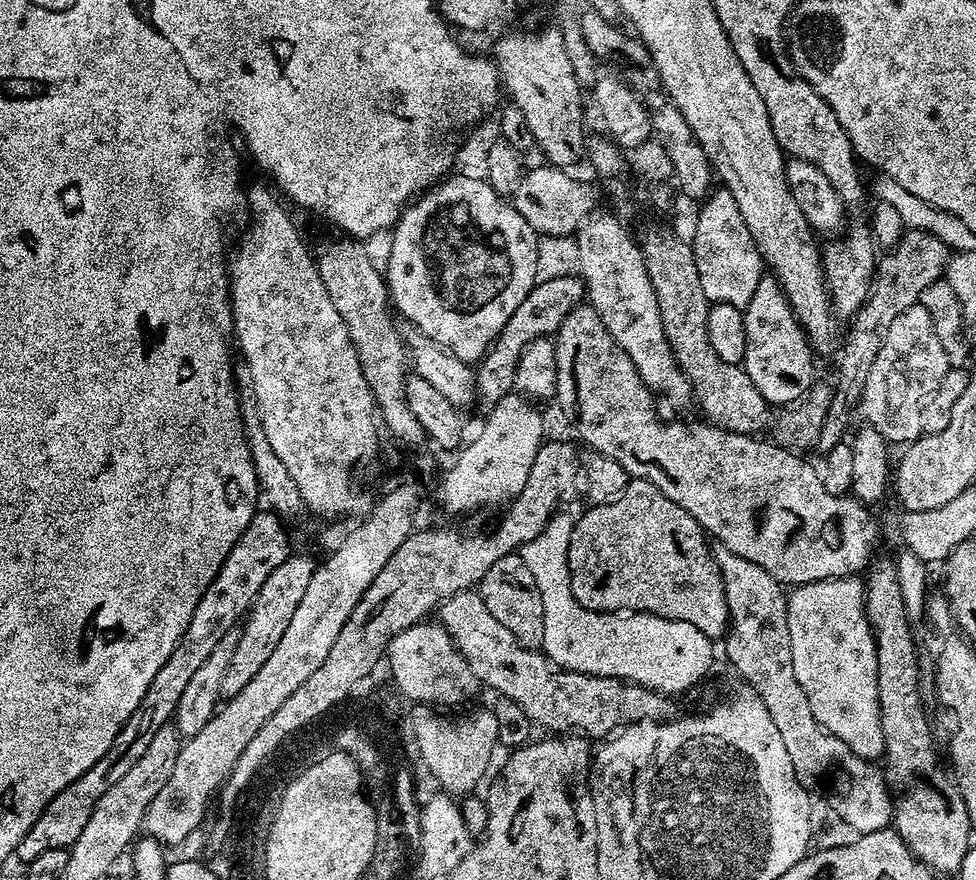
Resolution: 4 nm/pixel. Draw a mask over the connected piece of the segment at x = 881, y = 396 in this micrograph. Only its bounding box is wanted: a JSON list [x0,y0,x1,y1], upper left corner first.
[856,304,949,444]

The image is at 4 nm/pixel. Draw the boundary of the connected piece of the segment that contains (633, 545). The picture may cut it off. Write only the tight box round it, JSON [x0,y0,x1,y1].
[568,479,728,638]

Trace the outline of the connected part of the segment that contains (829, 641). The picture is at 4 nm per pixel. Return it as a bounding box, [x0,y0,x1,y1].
[788,574,883,761]

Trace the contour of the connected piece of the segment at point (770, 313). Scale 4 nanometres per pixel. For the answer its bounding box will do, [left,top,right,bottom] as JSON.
[742,274,814,406]

